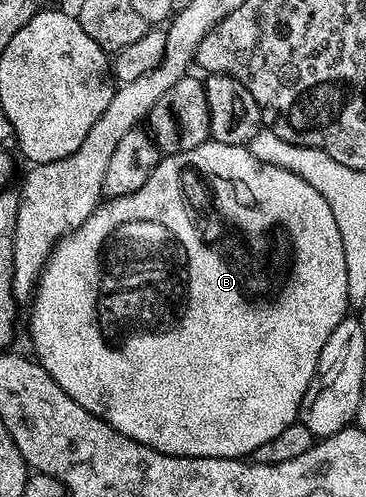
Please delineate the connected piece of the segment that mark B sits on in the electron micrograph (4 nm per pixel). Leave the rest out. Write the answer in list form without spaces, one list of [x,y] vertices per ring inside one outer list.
[[[211,139],[200,147],[192,147],[192,151],[187,153],[172,153],[163,156],[154,166],[144,187],[140,187],[140,191],[136,191],[132,195],[103,200],[85,223],[78,229],[72,230],[67,237],[58,240],[58,244],[50,252],[42,274],[38,276],[38,284],[35,285],[32,300],[29,302],[29,304],[31,303],[30,341],[34,344],[35,354],[33,353],[33,356],[38,364],[46,368],[48,375],[52,375],[52,379],[56,379],[56,383],[60,383],[62,390],[68,395],[72,395],[72,399],[76,399],[76,403],[80,403],[80,407],[84,407],[84,411],[92,411],[92,415],[96,415],[102,421],[107,421],[113,429],[120,431],[120,435],[128,435],[128,439],[136,439],[136,443],[150,445],[156,451],[166,453],[169,457],[246,459],[254,454],[256,447],[260,447],[260,443],[268,443],[268,439],[280,435],[280,431],[284,431],[284,427],[295,424],[299,420],[302,400],[312,383],[314,372],[318,370],[320,351],[324,351],[324,343],[328,343],[328,335],[332,335],[334,328],[348,316],[346,305],[348,306],[349,301],[346,268],[344,267],[344,245],[340,239],[340,229],[336,227],[336,217],[332,215],[332,207],[328,207],[328,199],[324,199],[324,195],[320,195],[320,191],[316,191],[316,187],[312,187],[307,181],[300,179],[300,175],[296,175],[284,167],[276,167],[272,163],[264,163],[260,159],[256,159],[256,155],[252,155],[247,146],[225,145]]]

